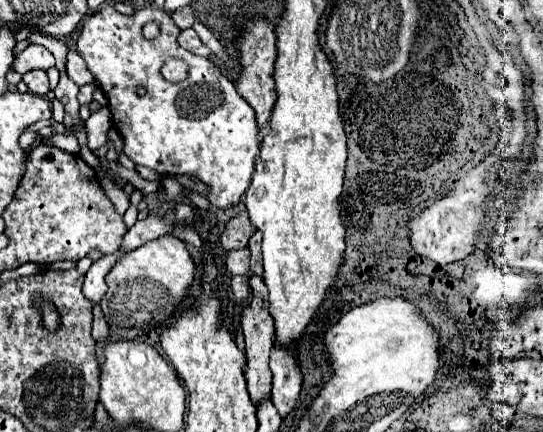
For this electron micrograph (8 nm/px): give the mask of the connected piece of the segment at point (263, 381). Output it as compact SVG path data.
M252 275L250 285L252 285L252 299L242 311L242 333L244 333L244 341L246 341L246 359L248 359L246 361L248 391L250 391L252 403L256 407L260 407L260 403L264 399L270 399L270 393L272 393L272 371L268 367L268 359L270 359L270 351L274 347L274 321L272 321L272 315L268 313L268 291L266 291L262 277Z

